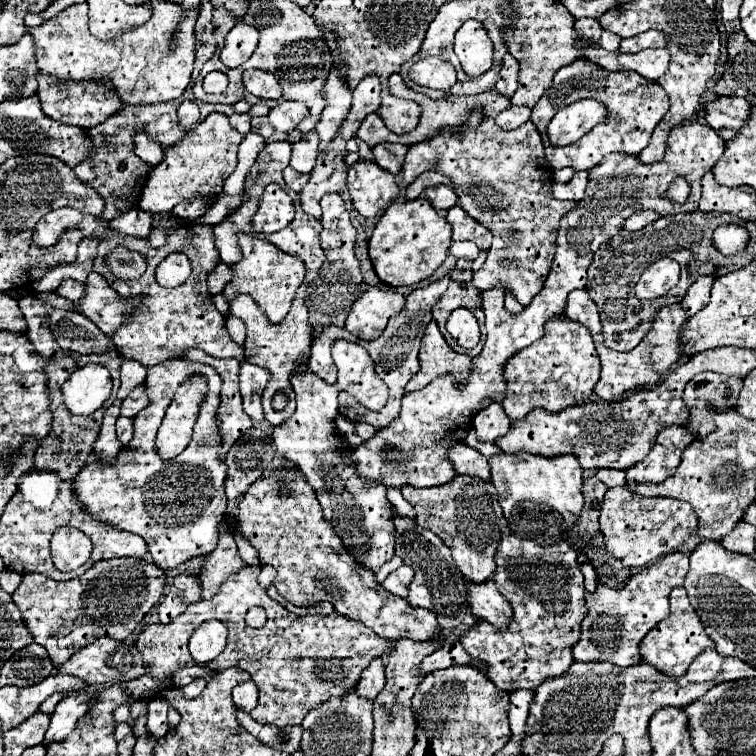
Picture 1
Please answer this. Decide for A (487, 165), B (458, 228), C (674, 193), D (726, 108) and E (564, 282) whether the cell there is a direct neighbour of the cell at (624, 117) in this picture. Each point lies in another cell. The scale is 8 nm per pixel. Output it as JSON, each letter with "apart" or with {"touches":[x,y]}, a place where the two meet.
{"A":{"touches":[542,144]},"B":"apart","C":"apart","D":"apart","E":{"touches":[612,153]}}

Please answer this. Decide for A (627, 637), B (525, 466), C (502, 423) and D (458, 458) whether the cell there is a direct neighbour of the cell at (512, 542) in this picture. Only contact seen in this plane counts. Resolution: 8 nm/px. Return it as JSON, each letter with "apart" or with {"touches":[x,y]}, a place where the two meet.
{"A":{"touches":[580,626]},"B":{"touches":[535,541]},"C":"apart","D":"apart"}

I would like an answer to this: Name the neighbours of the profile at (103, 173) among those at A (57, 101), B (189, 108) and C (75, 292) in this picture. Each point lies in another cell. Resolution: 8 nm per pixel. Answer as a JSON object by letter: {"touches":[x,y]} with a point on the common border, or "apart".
{"A":{"touches":[107,118]},"B":{"touches":[177,120]},"C":"apart"}

